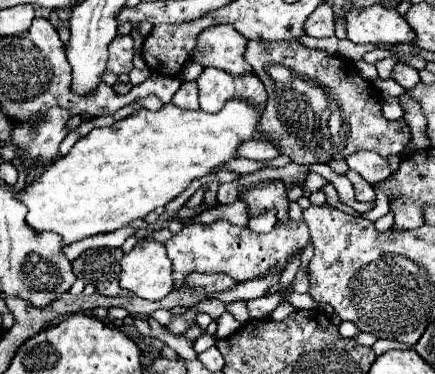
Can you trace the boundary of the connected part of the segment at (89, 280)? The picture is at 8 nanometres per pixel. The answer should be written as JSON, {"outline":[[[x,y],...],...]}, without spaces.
{"outline":[[[97,248],[85,250],[75,262],[73,272],[85,284],[93,284],[103,296],[123,296],[129,294],[119,288],[119,260],[123,256],[121,248]]]}

